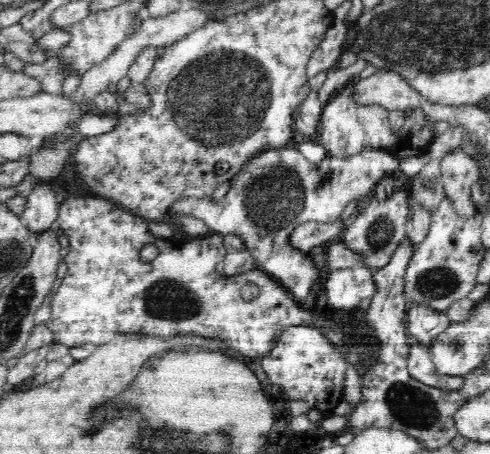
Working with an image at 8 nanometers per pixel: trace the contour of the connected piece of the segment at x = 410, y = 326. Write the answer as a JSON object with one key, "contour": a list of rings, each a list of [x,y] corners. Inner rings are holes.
{"contour":[[[411,304],[407,308],[406,326],[410,341],[431,351],[435,339],[451,323],[446,312],[431,309],[423,304]]]}

